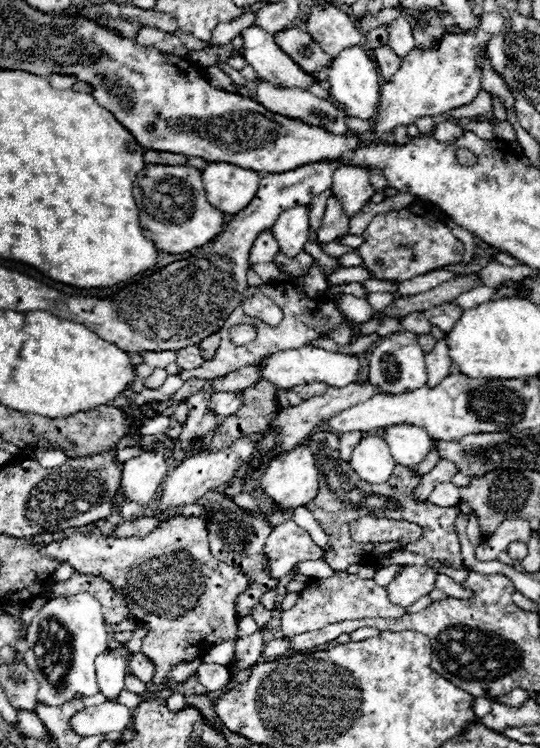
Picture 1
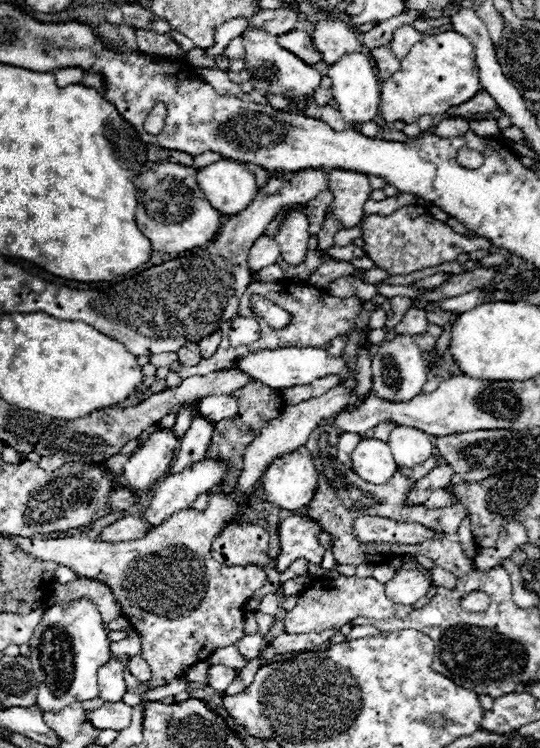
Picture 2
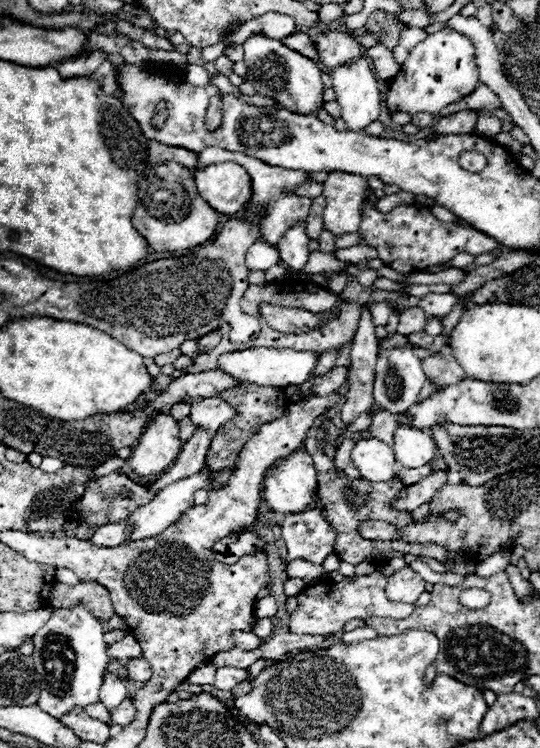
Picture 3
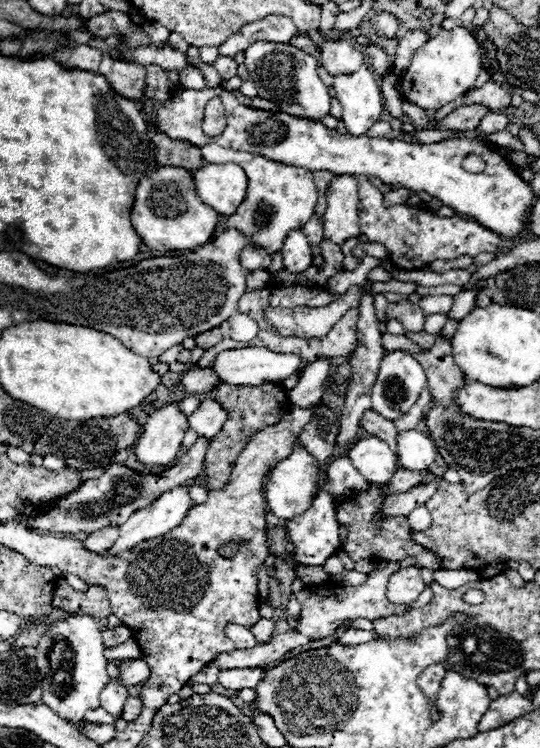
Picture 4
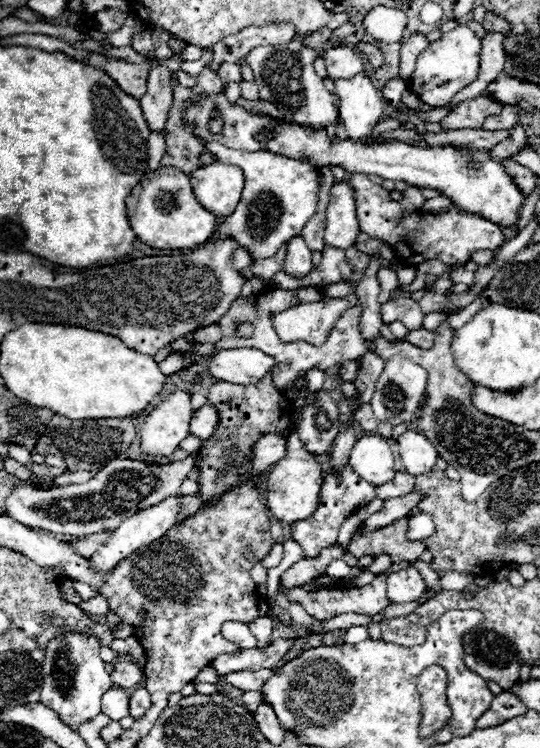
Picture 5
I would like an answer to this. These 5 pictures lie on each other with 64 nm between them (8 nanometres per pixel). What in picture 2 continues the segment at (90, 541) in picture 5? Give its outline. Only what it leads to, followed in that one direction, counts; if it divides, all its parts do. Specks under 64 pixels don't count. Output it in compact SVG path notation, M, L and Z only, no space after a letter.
M126 516L122 520L116 520L114 524L106 526L98 540L100 542L126 542L126 540L136 540L146 534L146 526L140 522L136 516Z

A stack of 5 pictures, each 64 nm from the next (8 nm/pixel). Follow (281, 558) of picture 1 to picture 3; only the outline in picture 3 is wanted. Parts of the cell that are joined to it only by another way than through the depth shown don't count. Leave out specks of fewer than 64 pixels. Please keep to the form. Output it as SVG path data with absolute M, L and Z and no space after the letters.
M322 502L302 514L290 514L282 522L282 538L288 548L288 560L306 560L322 564L334 552L336 530L322 512Z

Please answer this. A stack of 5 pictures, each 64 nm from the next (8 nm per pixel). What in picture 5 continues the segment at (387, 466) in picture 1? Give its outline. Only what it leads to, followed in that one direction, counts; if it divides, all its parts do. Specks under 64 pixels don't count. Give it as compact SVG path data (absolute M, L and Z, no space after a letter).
M368 434L356 440L350 452L352 470L366 482L380 486L394 478L394 456L386 438L378 434Z

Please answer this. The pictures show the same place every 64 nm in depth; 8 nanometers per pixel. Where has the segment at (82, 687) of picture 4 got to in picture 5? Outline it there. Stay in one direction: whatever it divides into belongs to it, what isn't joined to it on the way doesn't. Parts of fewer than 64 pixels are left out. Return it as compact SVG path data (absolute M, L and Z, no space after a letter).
M62 634L62 638L50 640L44 652L42 672L44 672L44 690L42 690L42 704L48 706L58 714L66 726L70 726L74 732L78 732L80 724L90 722L94 716L98 716L100 700L106 690L110 690L114 684L110 680L110 674L104 670L104 660L98 654L100 642L94 636L86 634Z

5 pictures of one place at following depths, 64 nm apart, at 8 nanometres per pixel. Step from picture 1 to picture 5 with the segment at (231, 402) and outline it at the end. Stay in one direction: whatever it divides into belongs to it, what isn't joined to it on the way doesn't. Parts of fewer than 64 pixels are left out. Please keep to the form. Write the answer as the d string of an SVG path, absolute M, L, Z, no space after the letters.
M206 404L206 406L202 406L200 410L194 412L194 418L190 420L190 434L200 438L200 440L206 440L206 438L210 438L214 434L216 422L218 422L216 408Z

